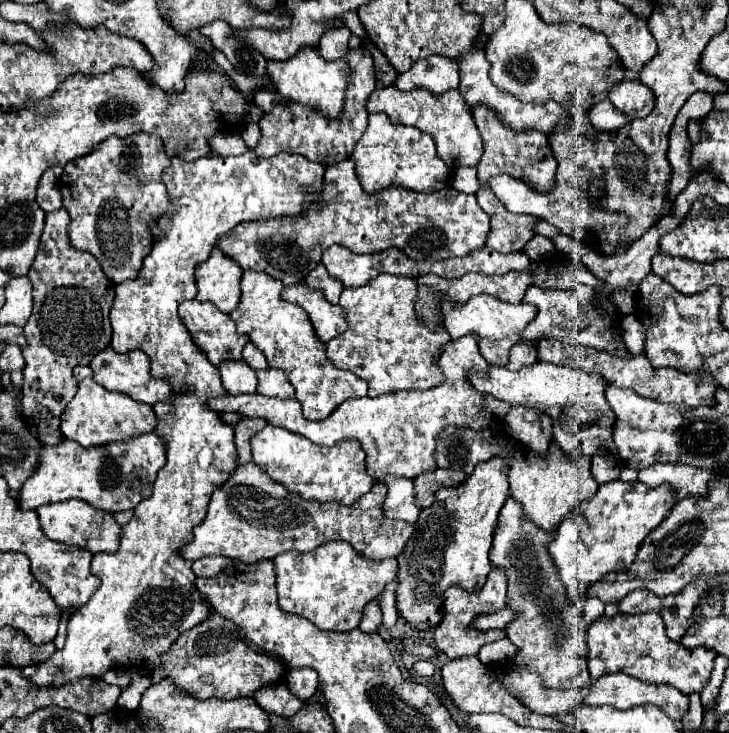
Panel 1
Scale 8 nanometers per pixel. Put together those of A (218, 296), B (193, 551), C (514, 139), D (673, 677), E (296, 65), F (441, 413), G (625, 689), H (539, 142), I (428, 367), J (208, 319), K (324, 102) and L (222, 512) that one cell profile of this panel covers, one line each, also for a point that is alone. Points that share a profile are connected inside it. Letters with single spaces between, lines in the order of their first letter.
A
B L
C H
D
E K
F
G
I
J

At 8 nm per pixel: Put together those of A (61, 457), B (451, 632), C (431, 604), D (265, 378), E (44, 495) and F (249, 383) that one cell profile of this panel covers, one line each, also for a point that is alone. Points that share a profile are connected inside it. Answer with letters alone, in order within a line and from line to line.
A E
B
C
D
F

